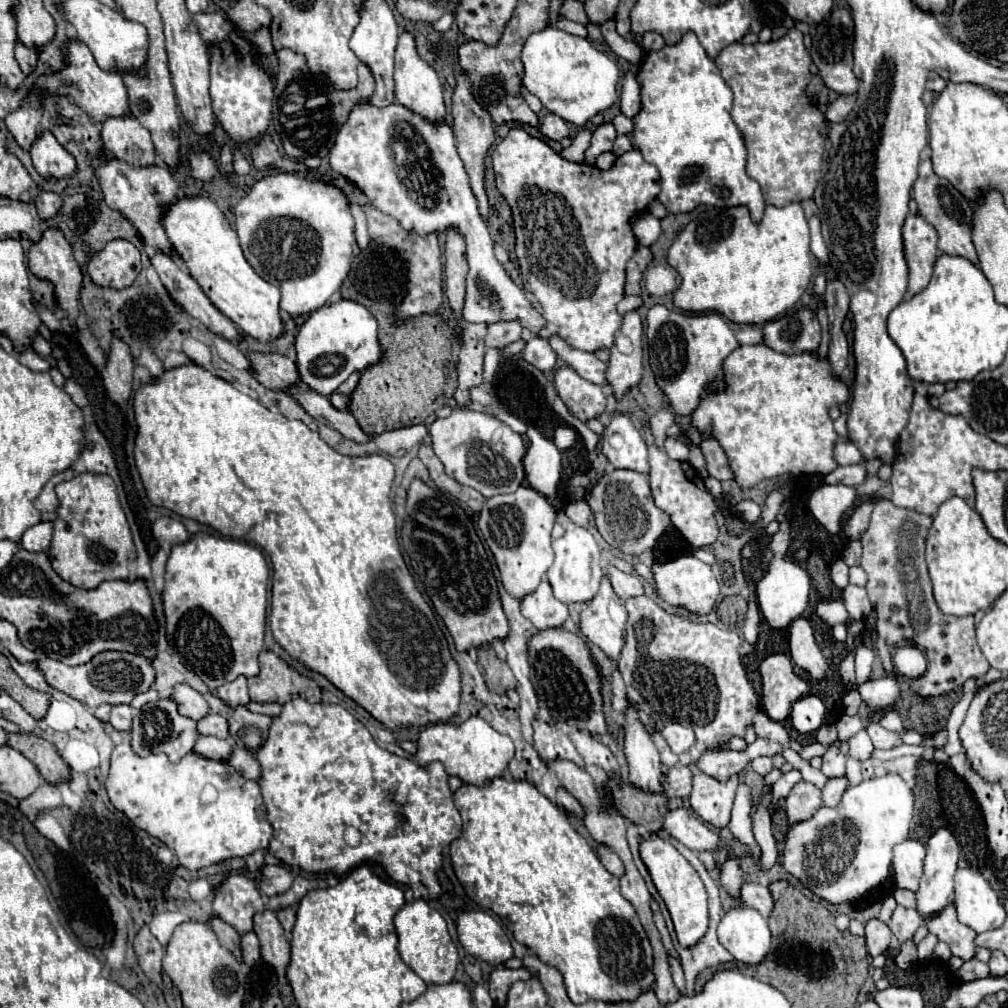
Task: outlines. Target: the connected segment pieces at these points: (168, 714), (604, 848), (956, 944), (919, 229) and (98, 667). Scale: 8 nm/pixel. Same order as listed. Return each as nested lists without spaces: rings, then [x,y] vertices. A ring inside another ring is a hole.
[[[164,699],[164,701],[156,701],[156,703],[148,703],[140,709],[140,713],[134,717],[132,729],[130,729],[130,739],[132,739],[132,749],[134,753],[138,753],[140,757],[146,757],[150,753],[166,753],[170,757],[170,761],[180,761],[186,753],[192,751],[198,733],[196,733],[196,721],[182,717],[176,711],[176,703],[172,699]],[[142,715],[148,715],[150,721],[154,723],[156,733],[152,737],[146,735],[146,729],[142,725]]]
[[[602,843],[598,845],[598,859],[612,875],[616,875],[616,877],[624,875],[624,865],[622,865],[620,857],[608,845],[602,845]]]
[[[952,903],[940,915],[928,919],[926,927],[940,941],[948,943],[952,955],[960,957],[962,961],[970,961],[970,959],[976,957],[976,949],[978,949],[976,937],[978,937],[978,933],[972,931],[970,927],[958,923],[956,909],[954,909]]]
[[[908,215],[902,227],[904,255],[908,263],[908,295],[916,295],[932,279],[932,269],[938,257],[936,229],[920,215]]]
[[[104,651],[92,657],[84,665],[64,665],[54,659],[40,659],[38,669],[44,673],[46,683],[90,707],[98,707],[100,703],[130,703],[136,693],[144,693],[154,683],[154,669],[150,665],[150,659],[142,655],[132,653],[120,653],[120,651]],[[140,675],[140,681],[138,681]]]

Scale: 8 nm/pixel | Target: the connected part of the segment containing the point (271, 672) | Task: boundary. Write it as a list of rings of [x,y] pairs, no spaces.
[[[270,651],[260,653],[260,675],[248,679],[248,691],[250,701],[256,703],[284,705],[292,697],[320,703],[320,687],[312,679],[298,675]]]

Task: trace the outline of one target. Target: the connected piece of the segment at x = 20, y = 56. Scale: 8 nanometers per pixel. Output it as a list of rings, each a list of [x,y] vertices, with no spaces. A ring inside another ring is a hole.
[[[18,41],[18,43],[16,43],[16,53],[14,53],[14,57],[16,57],[20,69],[28,75],[28,73],[32,73],[32,69],[36,67],[38,53],[36,53],[34,49],[30,49],[30,47],[26,47],[26,45],[22,45],[22,43]]]

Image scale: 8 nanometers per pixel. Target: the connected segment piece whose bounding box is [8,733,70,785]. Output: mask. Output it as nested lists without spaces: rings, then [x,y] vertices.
[[[8,735],[8,745],[18,749],[26,759],[38,765],[38,773],[46,783],[66,783],[70,781],[70,767],[62,761],[56,747],[36,735]]]

